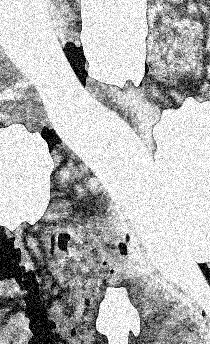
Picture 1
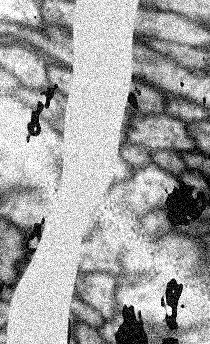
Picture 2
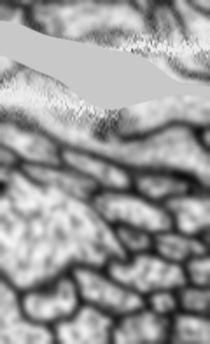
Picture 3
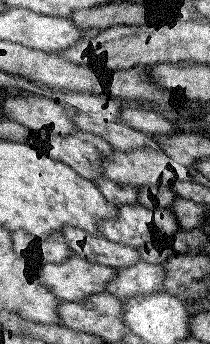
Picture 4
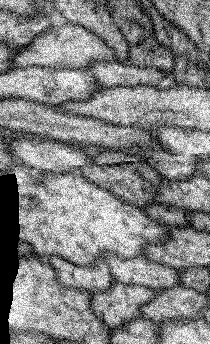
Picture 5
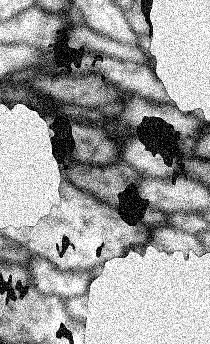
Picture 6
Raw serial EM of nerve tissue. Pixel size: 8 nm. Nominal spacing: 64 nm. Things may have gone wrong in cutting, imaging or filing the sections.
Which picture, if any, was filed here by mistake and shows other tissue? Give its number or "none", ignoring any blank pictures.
1

